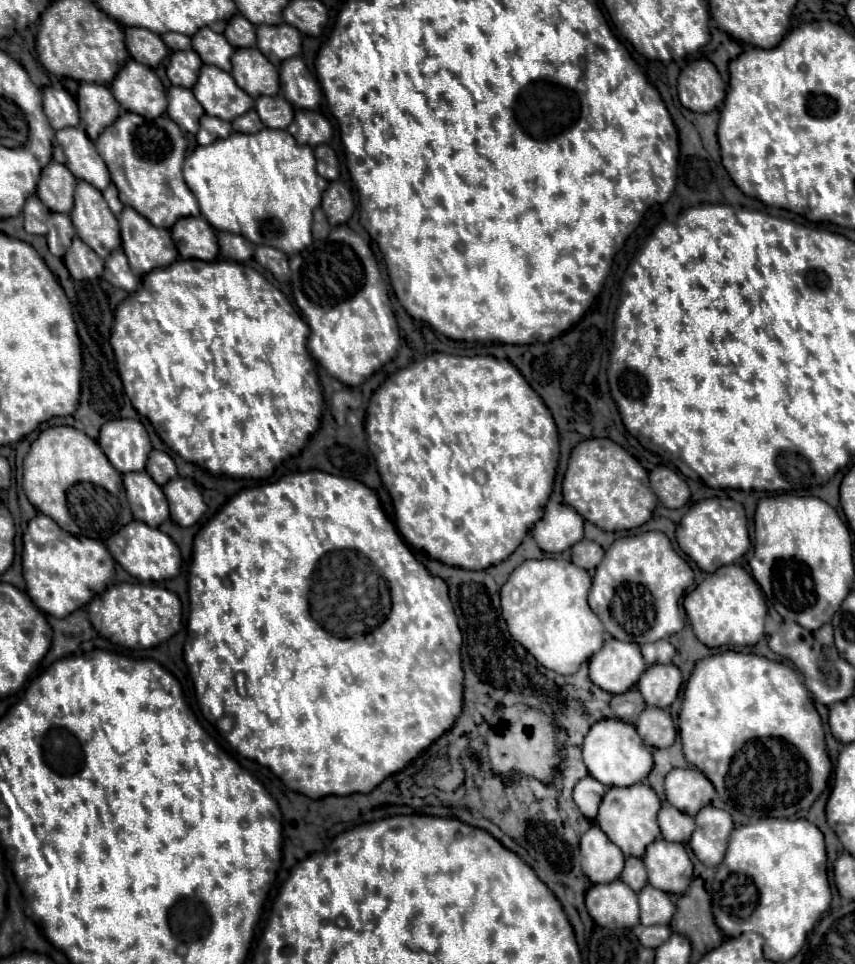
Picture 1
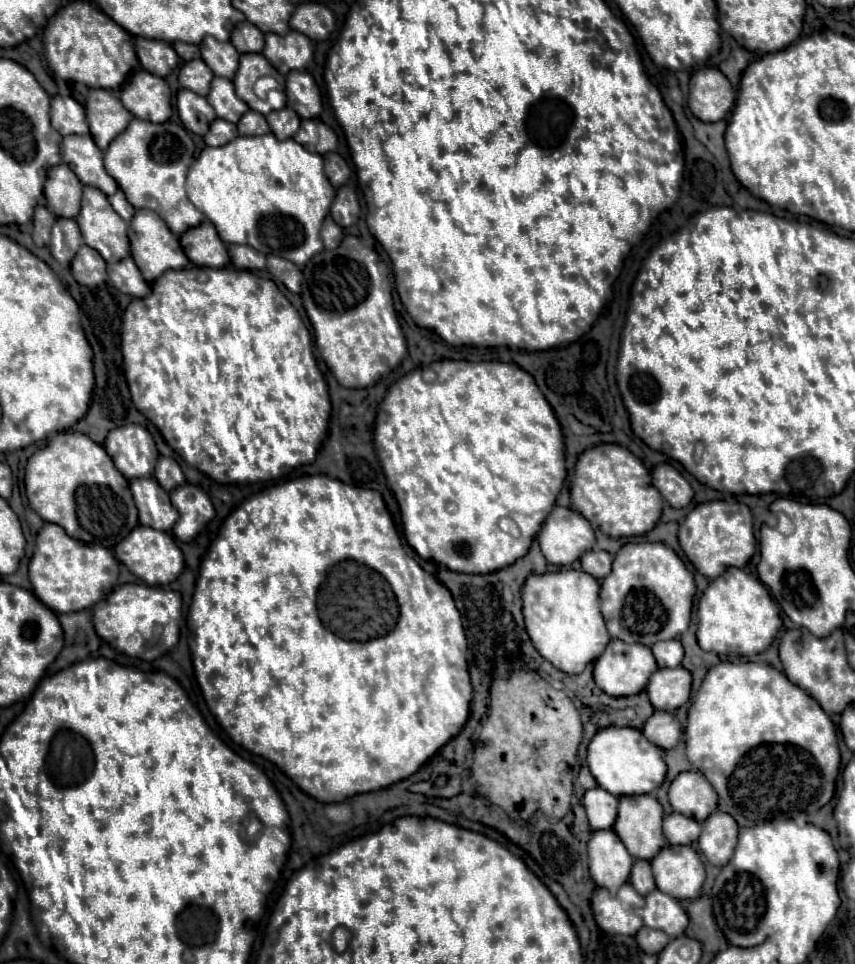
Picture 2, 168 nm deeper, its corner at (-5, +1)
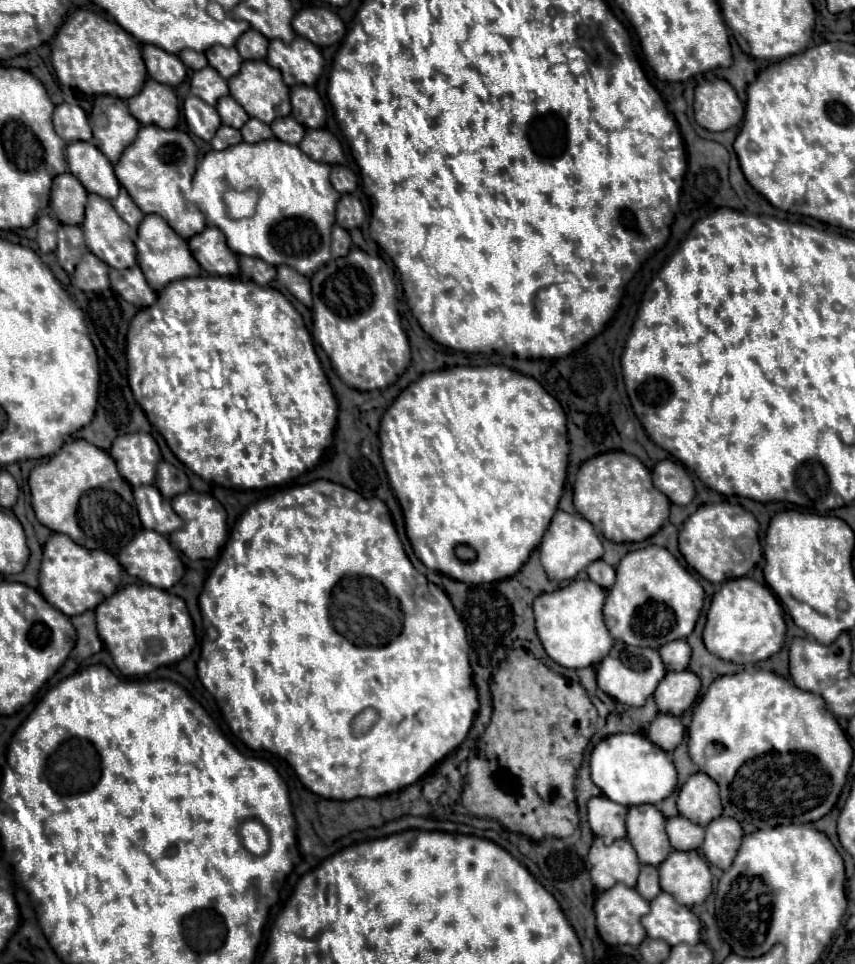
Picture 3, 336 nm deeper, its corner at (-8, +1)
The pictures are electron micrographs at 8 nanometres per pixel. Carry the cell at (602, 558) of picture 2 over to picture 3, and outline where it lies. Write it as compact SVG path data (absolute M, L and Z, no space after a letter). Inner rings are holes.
M603 560L593 562L593 564L587 568L587 576L589 576L589 580L593 580L595 584L599 584L599 586L605 588L605 590L615 584L615 568L611 568L609 564L605 564Z

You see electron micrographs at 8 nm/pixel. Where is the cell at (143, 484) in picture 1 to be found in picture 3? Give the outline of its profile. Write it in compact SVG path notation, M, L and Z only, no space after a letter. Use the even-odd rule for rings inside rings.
M139 486L137 490L133 490L133 494L141 524L147 530L157 530L163 536L169 536L181 526L181 518L173 514L171 502L167 498L161 498L161 492L155 486Z

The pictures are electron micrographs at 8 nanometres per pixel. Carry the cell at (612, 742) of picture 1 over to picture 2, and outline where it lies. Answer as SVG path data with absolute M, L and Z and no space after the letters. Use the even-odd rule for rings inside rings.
M608 726L598 730L588 744L588 768L598 786L610 790L610 794L614 796L650 794L652 790L656 790L666 776L666 764L662 756L664 750L658 750L658 746L648 742L636 728Z

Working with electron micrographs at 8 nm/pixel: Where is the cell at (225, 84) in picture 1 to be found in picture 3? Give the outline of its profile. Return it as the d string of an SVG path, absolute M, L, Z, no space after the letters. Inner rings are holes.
M225 96L225 98L221 98L221 102L217 102L217 112L225 126L241 128L249 120L247 112L231 96Z

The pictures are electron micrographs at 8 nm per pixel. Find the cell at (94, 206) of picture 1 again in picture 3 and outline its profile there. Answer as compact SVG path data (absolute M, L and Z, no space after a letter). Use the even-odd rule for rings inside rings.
M89 194L89 204L85 208L85 222L81 224L81 230L85 234L85 242L89 250L105 264L117 270L125 270L133 266L133 258L137 256L137 250L129 238L129 224L117 214L117 210L111 206L109 200L97 194Z

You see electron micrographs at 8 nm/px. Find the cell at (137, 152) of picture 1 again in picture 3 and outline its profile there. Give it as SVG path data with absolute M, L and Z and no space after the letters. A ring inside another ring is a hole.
M143 126L131 146L125 148L115 166L119 184L129 192L135 204L145 214L161 214L181 238L189 240L205 228L205 216L191 202L191 180L197 164L197 146L181 130L161 130L157 126Z

